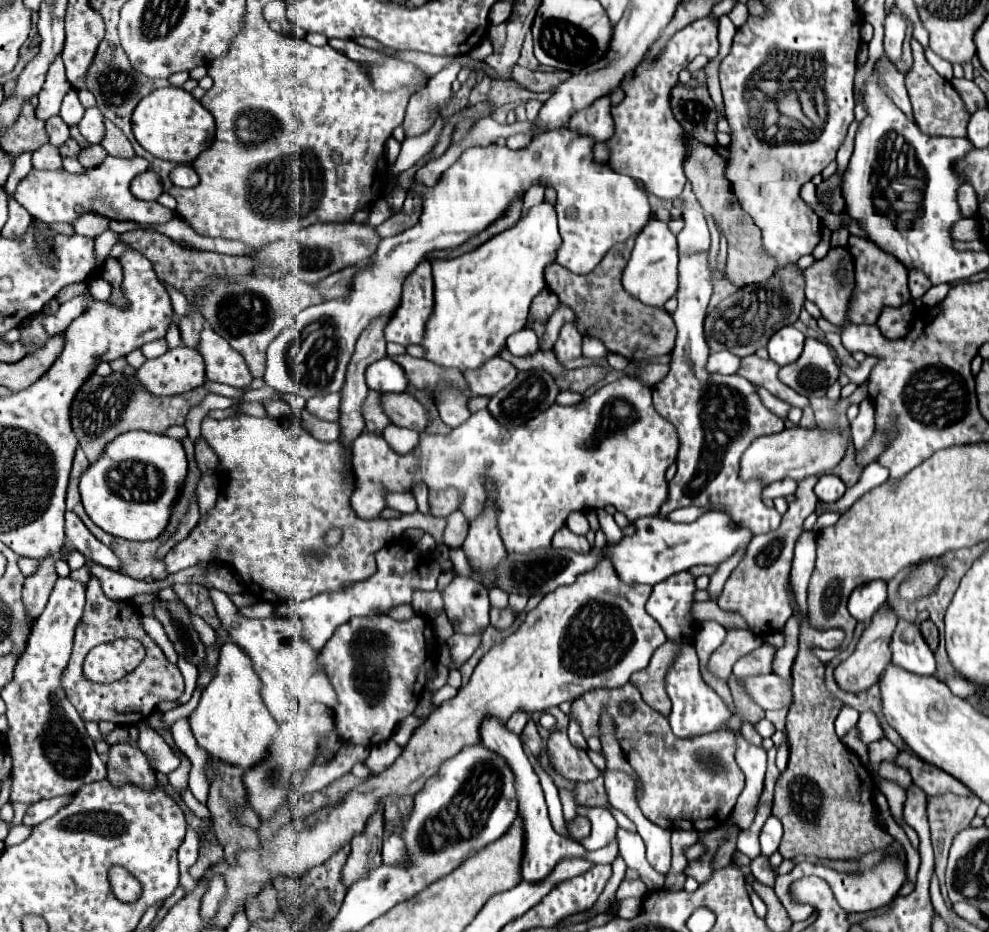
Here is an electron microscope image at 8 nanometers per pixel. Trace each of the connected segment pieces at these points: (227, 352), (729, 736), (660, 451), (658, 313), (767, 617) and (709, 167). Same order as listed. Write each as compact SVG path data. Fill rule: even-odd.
M207 325L201 331L197 351L203 357L207 379L241 389L249 387L253 377L243 357L221 335L213 333L213 329L209 329Z
M627 683L613 691L587 691L575 699L573 709L579 717L583 735L601 735L599 715L603 705L613 715L621 749L641 779L641 795L637 797L637 803L651 823L665 829L689 829L693 825L693 829L703 831L707 829L707 817L725 821L731 815L733 805L745 787L745 775L735 761L737 739L731 731L713 731L695 739L679 739L673 735L669 721L651 709L641 699L641 693ZM621 703L631 703L633 713L623 715L619 709Z
M621 377L595 391L589 399L577 405L551 405L545 413L533 417L525 425L505 429L493 421L487 409L473 413L463 425L453 429L449 435L427 435L421 433L421 443L415 453L397 455L383 437L373 437L371 433L361 433L351 441L353 449L353 473L357 479L357 489L351 497L351 505L363 519L375 519L385 509L385 491L411 489L415 483L423 481L431 489L445 489L449 485L463 491L461 511L467 519L475 519L485 503L483 477L493 479L497 487L497 507L499 507L499 533L503 537L507 551L533 551L551 545L553 533L565 525L565 519L573 511L587 511L595 507L613 505L631 523L645 515L657 515L659 507L667 497L665 471L677 459L679 439L677 429L663 419L651 403L651 389L633 377Z
M629 237L623 245L613 245L603 261L589 275L569 273L565 267L551 263L545 269L547 287L559 297L563 305L573 309L575 327L583 335L591 335L603 341L603 345L617 355L623 355L629 361L653 361L659 355L671 353L675 345L675 323L673 317L663 307L649 307L625 293L621 285L623 267L629 261L635 237Z
M811 475L801 481L797 481L797 491L795 491L795 501L789 503L787 513L783 515L783 521L777 531L757 535L751 539L747 555L743 561L733 569L729 575L723 593L717 599L717 605L725 611L739 611L747 623L749 631L755 635L765 635L783 629L787 619L791 617L791 605L789 605L789 593L785 589L787 577L791 571L791 559L793 559L793 547L797 537L801 535L803 521L815 511L817 497L813 493L813 485L817 483L821 475Z
M689 141L689 157L685 161L687 179L693 185L693 193L697 195L699 205L713 217L713 221L719 225L721 233L725 235L729 243L729 255L727 255L727 279L737 285L745 287L749 283L765 281L775 271L775 259L763 255L761 245L761 229L751 221L747 213L737 203L737 197L731 193L731 183L725 179L725 159L719 157L719 153L713 147L701 145L699 141Z

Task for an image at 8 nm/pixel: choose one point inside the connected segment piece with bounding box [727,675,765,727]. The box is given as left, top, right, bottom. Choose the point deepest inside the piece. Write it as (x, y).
(748, 709)

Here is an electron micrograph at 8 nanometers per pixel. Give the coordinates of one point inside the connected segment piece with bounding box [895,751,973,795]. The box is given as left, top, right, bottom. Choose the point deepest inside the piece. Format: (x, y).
(933, 781)

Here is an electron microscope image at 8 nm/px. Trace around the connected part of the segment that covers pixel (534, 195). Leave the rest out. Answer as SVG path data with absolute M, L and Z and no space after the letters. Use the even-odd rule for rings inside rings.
M535 185L535 187L531 187L527 193L525 193L525 197L523 197L523 211L521 211L521 217L533 207L533 205L539 205L541 201L543 201L543 187L541 185Z

